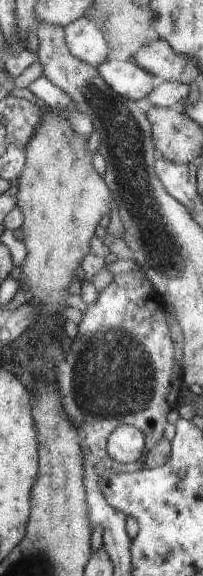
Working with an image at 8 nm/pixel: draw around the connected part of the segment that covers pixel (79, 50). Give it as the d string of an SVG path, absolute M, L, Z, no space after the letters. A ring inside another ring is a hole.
M81 17L64 27L65 42L71 54L98 67L108 60L110 53L104 32L87 17Z

